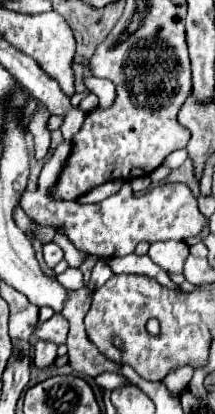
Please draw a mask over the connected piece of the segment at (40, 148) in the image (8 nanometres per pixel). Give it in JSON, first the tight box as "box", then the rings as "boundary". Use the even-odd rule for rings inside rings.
{"box":[29,110,51,160],"boundary":[[[37,110],[37,114],[33,116],[33,126],[29,126],[29,132],[33,134],[35,138],[35,158],[37,160],[43,160],[49,152],[49,130],[47,130],[47,118],[51,114],[43,110]]]}

